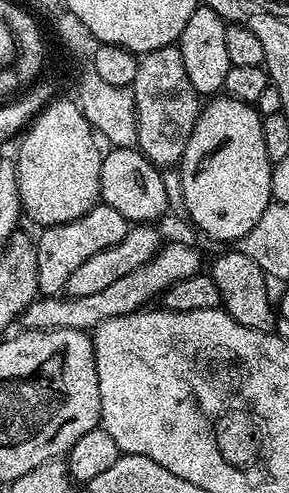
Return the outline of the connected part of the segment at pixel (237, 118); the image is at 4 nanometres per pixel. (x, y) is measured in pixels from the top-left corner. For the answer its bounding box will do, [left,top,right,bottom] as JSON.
[179,95,273,242]

